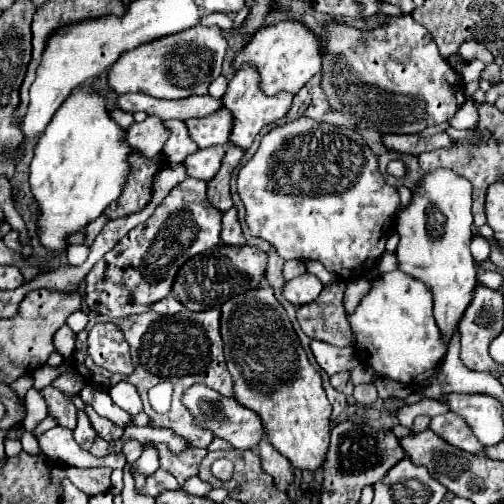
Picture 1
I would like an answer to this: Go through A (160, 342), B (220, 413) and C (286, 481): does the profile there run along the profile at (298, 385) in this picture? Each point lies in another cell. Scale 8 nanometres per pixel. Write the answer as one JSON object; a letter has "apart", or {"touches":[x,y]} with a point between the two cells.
{"A":{"touches":[224,353]},"B":{"touches":[254,414]},"C":{"touches":[280,453]}}

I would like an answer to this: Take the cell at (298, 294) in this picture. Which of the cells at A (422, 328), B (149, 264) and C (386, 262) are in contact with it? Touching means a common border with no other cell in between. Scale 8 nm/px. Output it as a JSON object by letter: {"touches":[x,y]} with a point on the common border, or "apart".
{"A":"apart","B":"apart","C":"apart"}

